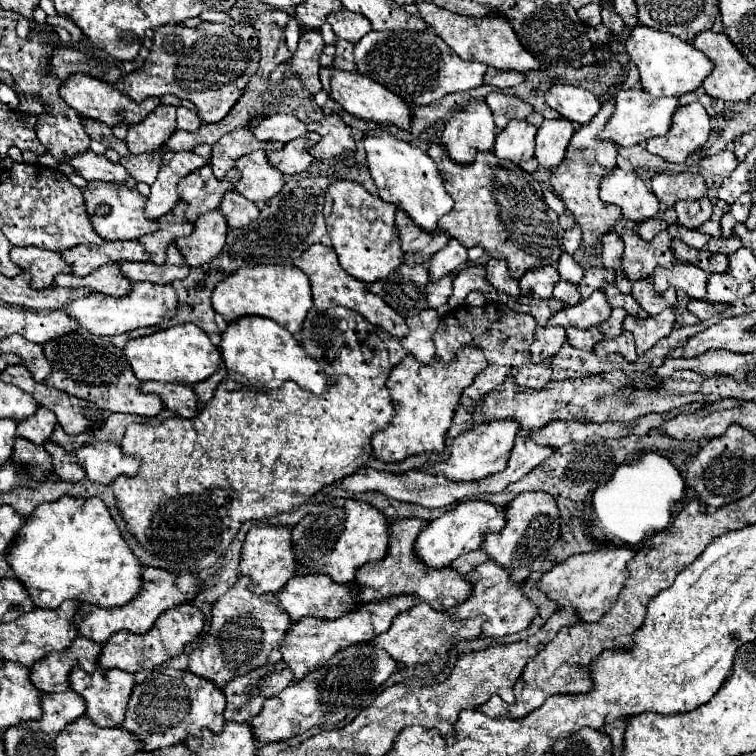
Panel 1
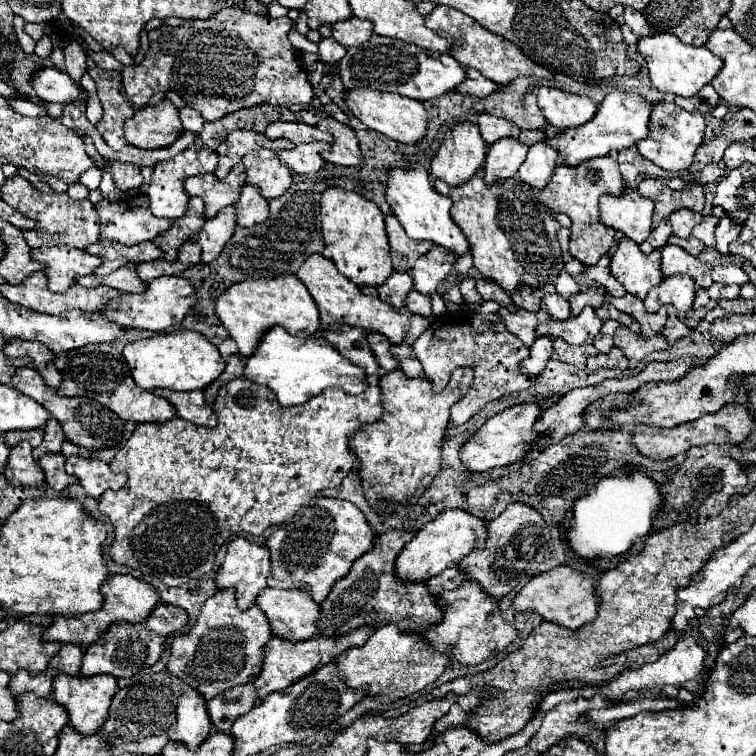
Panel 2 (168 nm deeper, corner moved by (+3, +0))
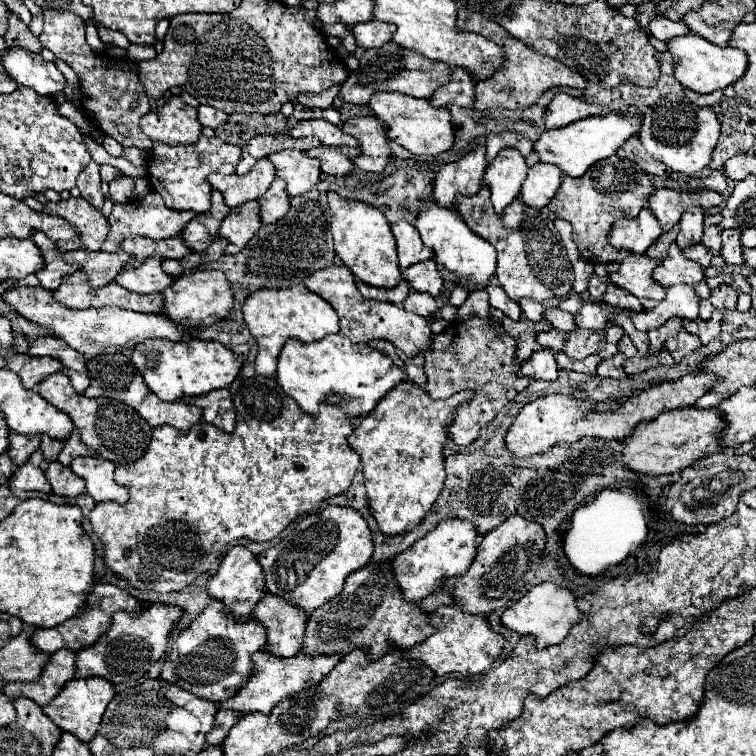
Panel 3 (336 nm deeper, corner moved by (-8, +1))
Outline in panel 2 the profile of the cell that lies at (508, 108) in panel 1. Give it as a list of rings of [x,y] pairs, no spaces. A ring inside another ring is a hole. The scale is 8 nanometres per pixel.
[[[490,113],[478,115],[478,127],[488,145],[492,145],[494,141],[504,139],[504,137],[518,137],[518,133],[520,133],[520,129],[516,125],[512,125],[512,121],[504,119],[504,117],[494,117]]]

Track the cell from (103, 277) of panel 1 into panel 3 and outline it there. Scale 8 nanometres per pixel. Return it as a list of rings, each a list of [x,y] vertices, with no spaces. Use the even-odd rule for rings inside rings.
[[[151,256],[139,268],[127,268],[127,272],[121,272],[115,278],[115,282],[139,294],[163,292],[171,284],[173,276],[163,272],[161,262],[163,262],[163,256]]]

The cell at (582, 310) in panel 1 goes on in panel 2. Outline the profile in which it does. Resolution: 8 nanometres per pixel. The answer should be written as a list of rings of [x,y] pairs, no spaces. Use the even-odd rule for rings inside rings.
[[[588,305],[584,307],[584,311],[580,315],[572,315],[568,321],[560,321],[560,319],[550,319],[546,323],[540,323],[536,327],[538,335],[550,335],[550,337],[562,337],[564,341],[572,343],[572,345],[584,345],[584,343],[592,343],[592,339],[596,337],[596,333],[602,327],[602,319],[596,317],[594,309]]]

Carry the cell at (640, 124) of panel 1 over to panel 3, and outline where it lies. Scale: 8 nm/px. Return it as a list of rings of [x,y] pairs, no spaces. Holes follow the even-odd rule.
[[[631,108],[631,112],[627,112],[625,116],[619,116],[619,114],[591,116],[591,118],[573,122],[569,126],[557,128],[557,130],[545,130],[539,136],[539,140],[533,144],[533,150],[539,154],[541,162],[555,164],[565,176],[581,178],[591,164],[613,156],[619,146],[623,146],[631,136],[635,136],[639,132],[639,128],[641,128],[639,116],[641,114],[637,114],[635,108]]]

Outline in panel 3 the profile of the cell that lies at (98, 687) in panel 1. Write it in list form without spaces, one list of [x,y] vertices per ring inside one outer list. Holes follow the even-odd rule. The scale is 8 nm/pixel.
[[[75,678],[69,680],[63,690],[59,692],[59,696],[55,696],[55,700],[51,700],[49,704],[43,706],[43,712],[63,730],[63,732],[71,732],[73,736],[77,736],[83,742],[89,742],[91,736],[95,736],[97,728],[99,728],[99,720],[107,708],[107,704],[111,702],[111,696],[115,696],[113,686],[103,680],[103,678]]]

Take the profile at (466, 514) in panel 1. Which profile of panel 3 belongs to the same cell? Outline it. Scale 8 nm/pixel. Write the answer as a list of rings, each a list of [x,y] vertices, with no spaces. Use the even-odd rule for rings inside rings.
[[[445,518],[411,548],[393,558],[391,568],[395,574],[395,582],[403,592],[403,598],[409,602],[421,602],[427,594],[441,588],[447,578],[463,576],[463,572],[467,572],[471,560],[475,558],[477,538],[479,534],[475,532],[475,526],[471,526],[467,520]]]

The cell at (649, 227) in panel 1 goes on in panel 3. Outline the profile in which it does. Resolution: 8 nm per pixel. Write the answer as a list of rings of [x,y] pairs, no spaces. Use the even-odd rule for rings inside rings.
[[[657,240],[657,242],[653,242],[649,248],[647,248],[647,252],[645,252],[649,258],[657,258],[657,260],[663,260],[665,256],[667,256],[667,244],[663,244],[661,240]]]

